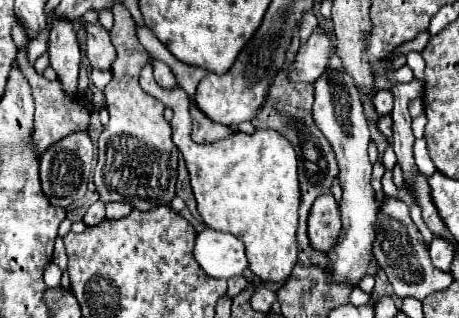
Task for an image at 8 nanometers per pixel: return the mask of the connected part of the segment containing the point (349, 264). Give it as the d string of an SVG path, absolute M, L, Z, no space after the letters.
M336 52L330 54L330 62L326 72L314 82L314 104L312 118L320 132L328 138L334 148L338 166L340 166L340 186L342 186L342 232L336 250L328 254L332 268L336 270L336 278L348 278L352 284L360 282L364 272L372 262L372 238L374 238L374 220L380 204L374 200L374 190L370 186L372 164L368 160L368 144L370 132L368 122L364 118L364 108L360 100L360 92L352 80L352 76L344 70L342 60Z

